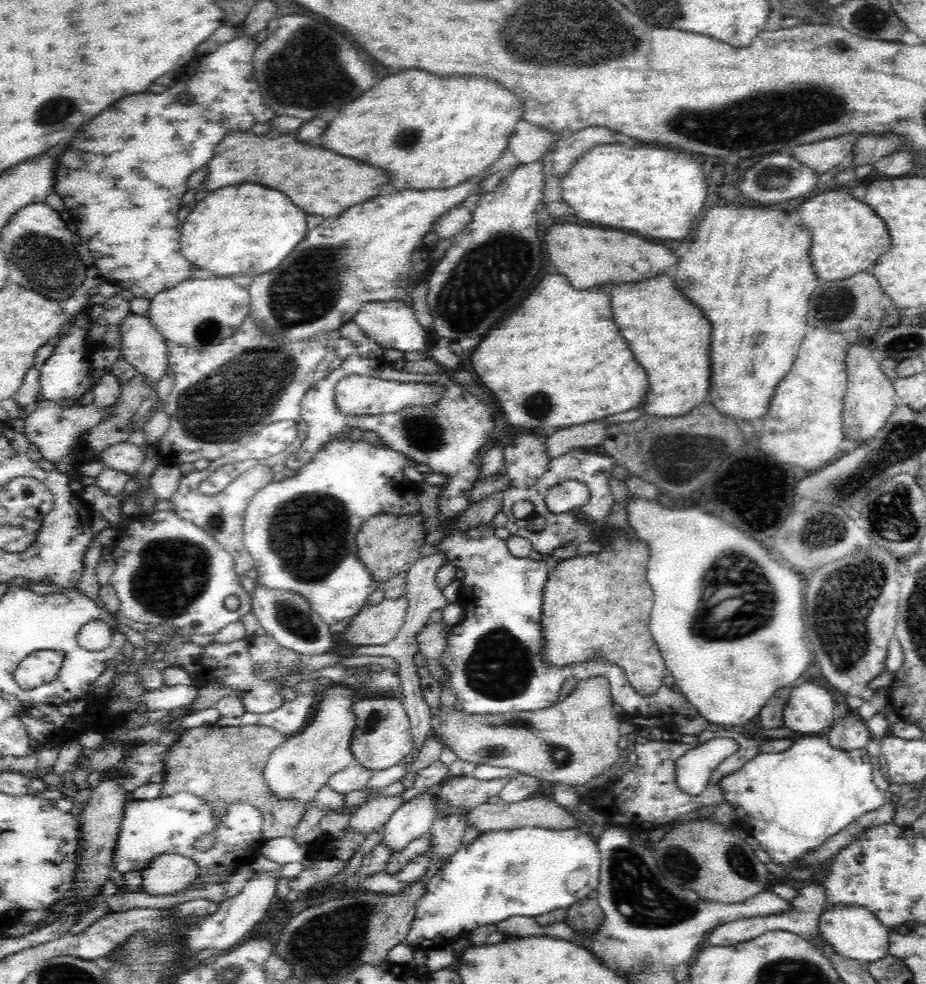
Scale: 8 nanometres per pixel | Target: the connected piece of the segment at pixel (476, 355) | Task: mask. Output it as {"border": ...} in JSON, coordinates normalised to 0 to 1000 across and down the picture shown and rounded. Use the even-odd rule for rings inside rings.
{"border":[[[590,278],[566,309],[544,327],[544,331],[531,335],[525,346],[514,352],[509,361],[510,372],[543,417],[542,427],[536,431],[536,441],[518,457],[518,463],[524,463],[535,452],[536,445],[544,435],[562,434],[591,439],[613,431],[648,427],[691,413],[702,394],[695,372],[685,364],[685,358],[663,327],[657,291],[620,295],[605,278]]]}

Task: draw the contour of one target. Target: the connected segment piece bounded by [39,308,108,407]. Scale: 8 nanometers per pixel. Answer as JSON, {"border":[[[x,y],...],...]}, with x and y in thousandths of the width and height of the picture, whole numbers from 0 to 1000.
{"border":[[[91,313],[79,319],[77,328],[70,333],[70,338],[65,340],[59,348],[55,361],[46,368],[43,374],[42,389],[44,396],[42,407],[60,407],[76,414],[86,414],[91,400],[95,396],[103,394],[105,387],[102,387],[102,380],[97,378],[99,374],[99,362],[106,356],[117,354],[112,350],[99,351],[97,348],[97,333],[103,327],[99,326],[95,313]]]}

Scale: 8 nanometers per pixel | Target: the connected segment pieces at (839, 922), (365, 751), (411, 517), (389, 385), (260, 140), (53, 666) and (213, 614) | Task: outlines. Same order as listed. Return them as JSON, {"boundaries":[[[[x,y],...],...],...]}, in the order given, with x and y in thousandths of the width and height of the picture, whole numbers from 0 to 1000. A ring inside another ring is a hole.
{"boundaries":[[[[900,920],[886,930],[883,943],[893,959],[907,972],[938,979],[960,970],[960,943],[933,920]]],[[[432,705],[415,707],[404,706],[383,714],[380,723],[384,725],[384,742],[380,750],[380,765],[384,774],[402,782],[413,784],[430,777],[441,769],[448,760],[448,749],[445,745],[443,729]]],[[[455,519],[402,524],[384,544],[389,568],[400,578],[406,590],[415,591],[432,581],[438,581],[448,571],[458,567],[456,557],[460,555],[462,537]]],[[[376,381],[367,385],[360,394],[361,412],[368,421],[377,423],[410,423],[438,412],[467,409],[475,402],[475,394],[461,390],[432,390],[410,383]]],[[[251,132],[235,146],[225,169],[227,175],[222,175],[222,185],[227,193],[233,193],[244,187],[272,183],[279,187],[289,187],[292,191],[302,191],[328,215],[346,220],[365,220],[367,215],[371,215],[371,211],[380,207],[393,205],[402,199],[425,195],[425,183],[419,173],[361,157],[354,150],[339,148],[337,144],[326,144],[315,136],[287,140],[274,138],[270,134]]],[[[42,661],[28,667],[15,679],[13,686],[21,699],[26,701],[41,699],[58,691],[67,679],[67,673],[69,673],[69,663]]],[[[166,518],[161,523],[141,524],[141,529],[132,535],[122,552],[120,564],[124,576],[118,593],[123,597],[130,610],[129,622],[148,633],[189,638],[194,649],[203,649],[206,645],[231,645],[271,622],[271,605],[259,593],[251,562],[216,535],[192,524],[186,518]],[[246,606],[257,606],[257,620],[244,618],[242,610]]]]}

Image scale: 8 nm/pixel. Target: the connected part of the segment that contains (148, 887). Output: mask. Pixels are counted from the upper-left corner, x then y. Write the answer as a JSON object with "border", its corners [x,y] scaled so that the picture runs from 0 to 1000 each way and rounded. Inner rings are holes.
{"border":[[[194,869],[171,870],[161,882],[153,886],[153,908],[162,911],[188,911],[199,908],[213,894],[210,874]]]}

